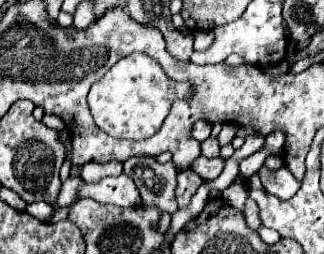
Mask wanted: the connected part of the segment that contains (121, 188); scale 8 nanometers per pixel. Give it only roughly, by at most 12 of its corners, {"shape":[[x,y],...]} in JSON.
{"shape":[[124,173],[84,183],[80,199],[138,207],[140,193]]}

